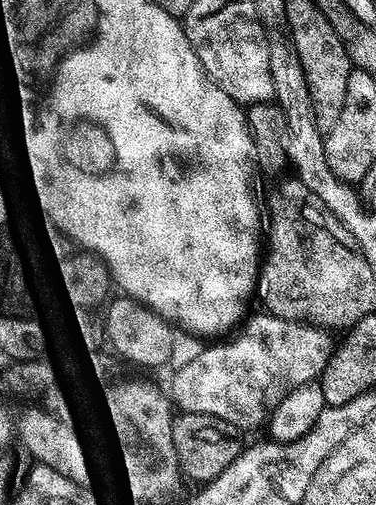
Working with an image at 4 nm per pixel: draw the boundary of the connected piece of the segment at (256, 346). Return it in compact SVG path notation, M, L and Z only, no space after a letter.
M260 315L260 318L257 321L252 321L248 325L248 333L240 333L237 332L235 336L236 338L233 341L224 341L221 345L212 345L209 347L201 348L200 356L195 357L195 359L183 366L182 372L184 373L180 377L180 393L184 397L188 397L189 406L194 407L195 412L205 416L205 417L216 417L219 421L225 422L237 430L245 431L244 429L256 429L260 424L262 426L269 420L269 417L275 411L280 403L282 403L283 399L289 393L289 390L294 390L299 388L301 385L311 385L315 382L320 376L323 375L324 369L328 365L328 361L331 360L334 354L334 343L332 345L332 341L327 332L325 330L314 326L314 325L306 325L298 321L283 321L282 319L278 319L277 317L273 317L271 315Z

